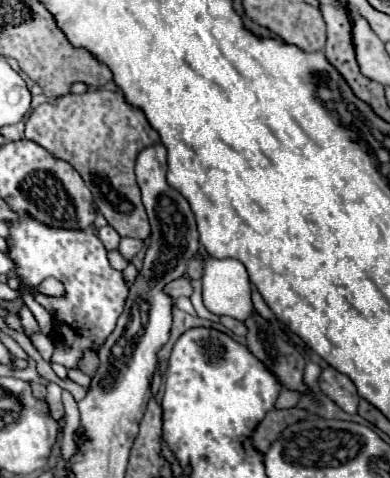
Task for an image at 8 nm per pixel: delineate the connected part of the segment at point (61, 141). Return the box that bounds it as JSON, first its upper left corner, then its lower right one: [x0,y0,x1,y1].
[25,89,159,261]

